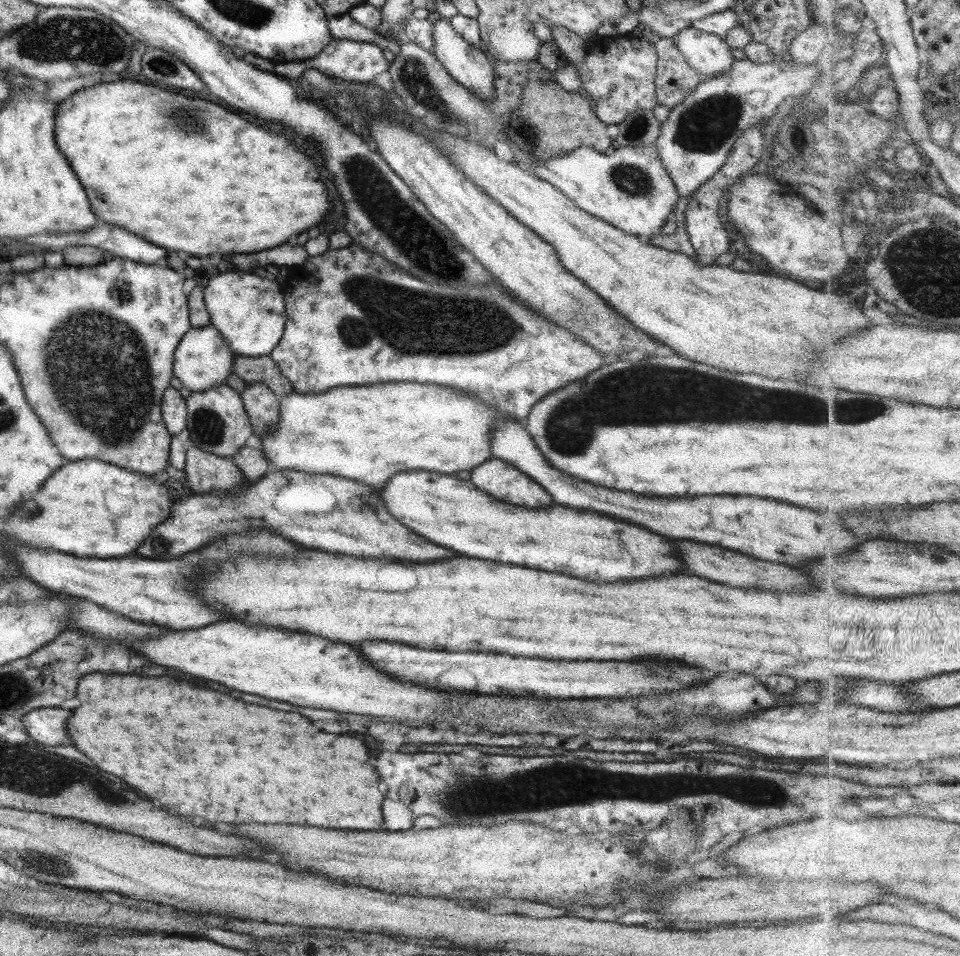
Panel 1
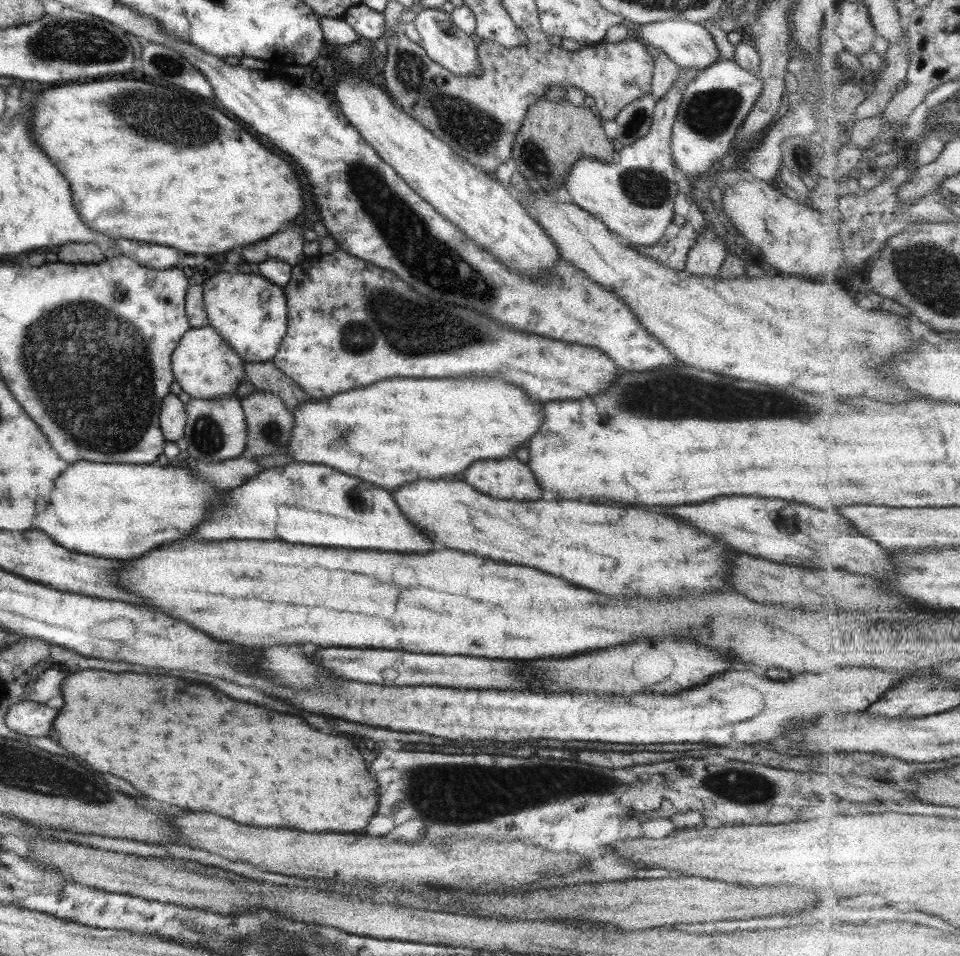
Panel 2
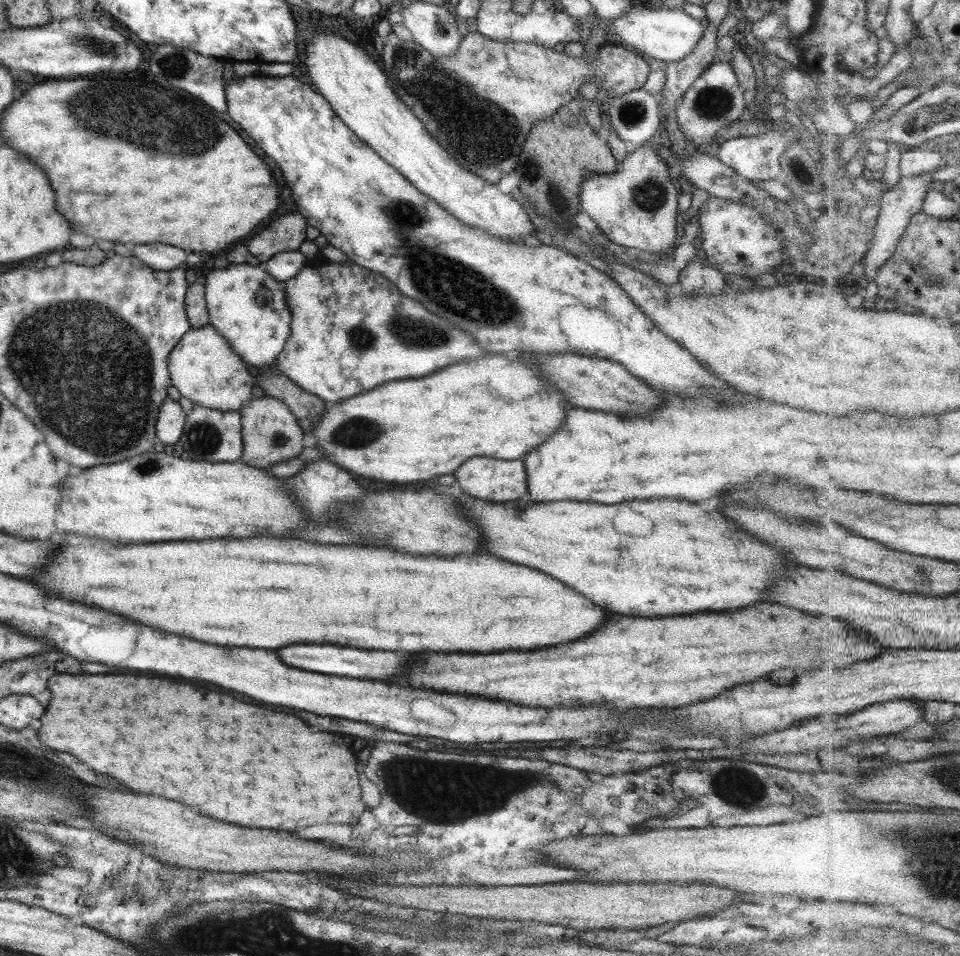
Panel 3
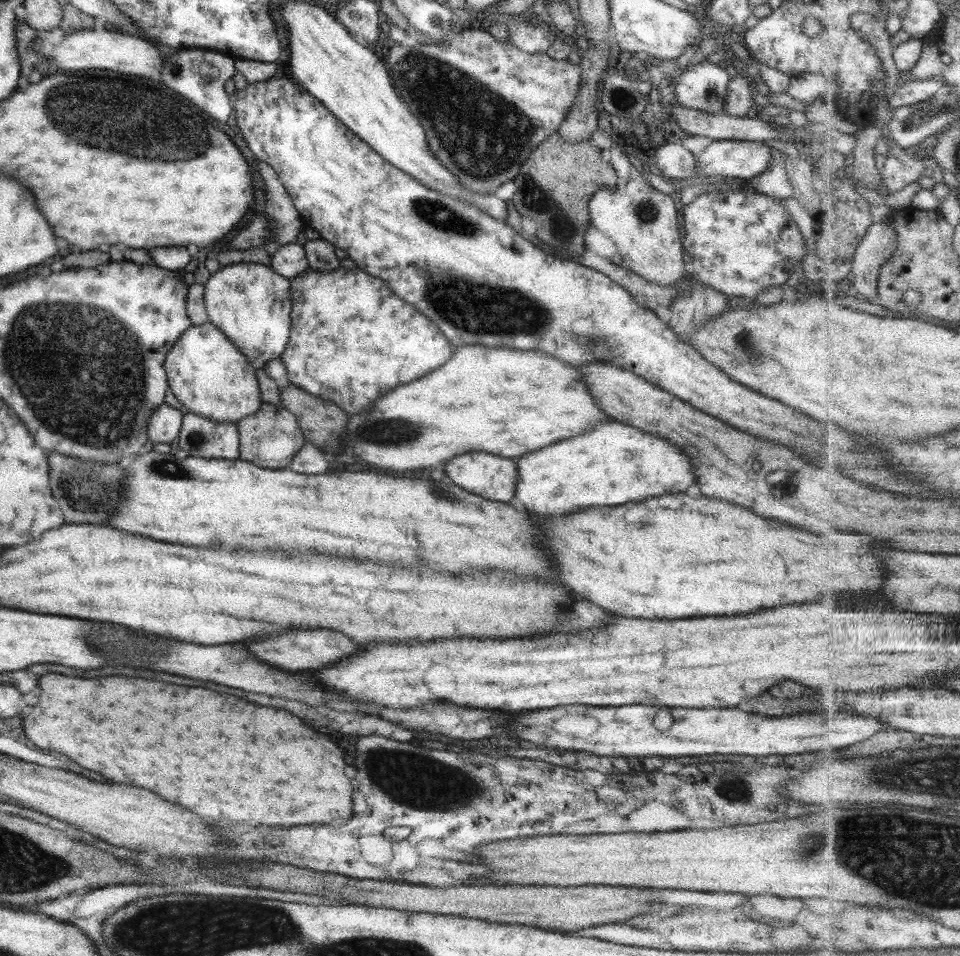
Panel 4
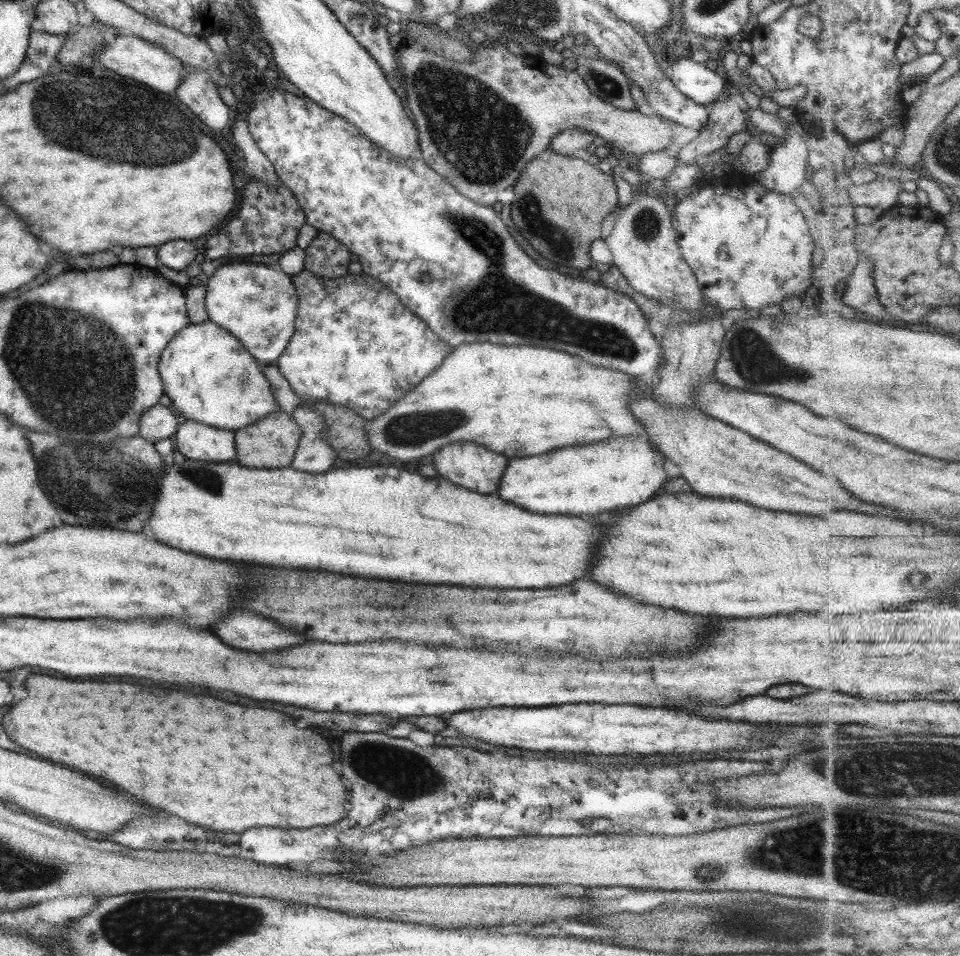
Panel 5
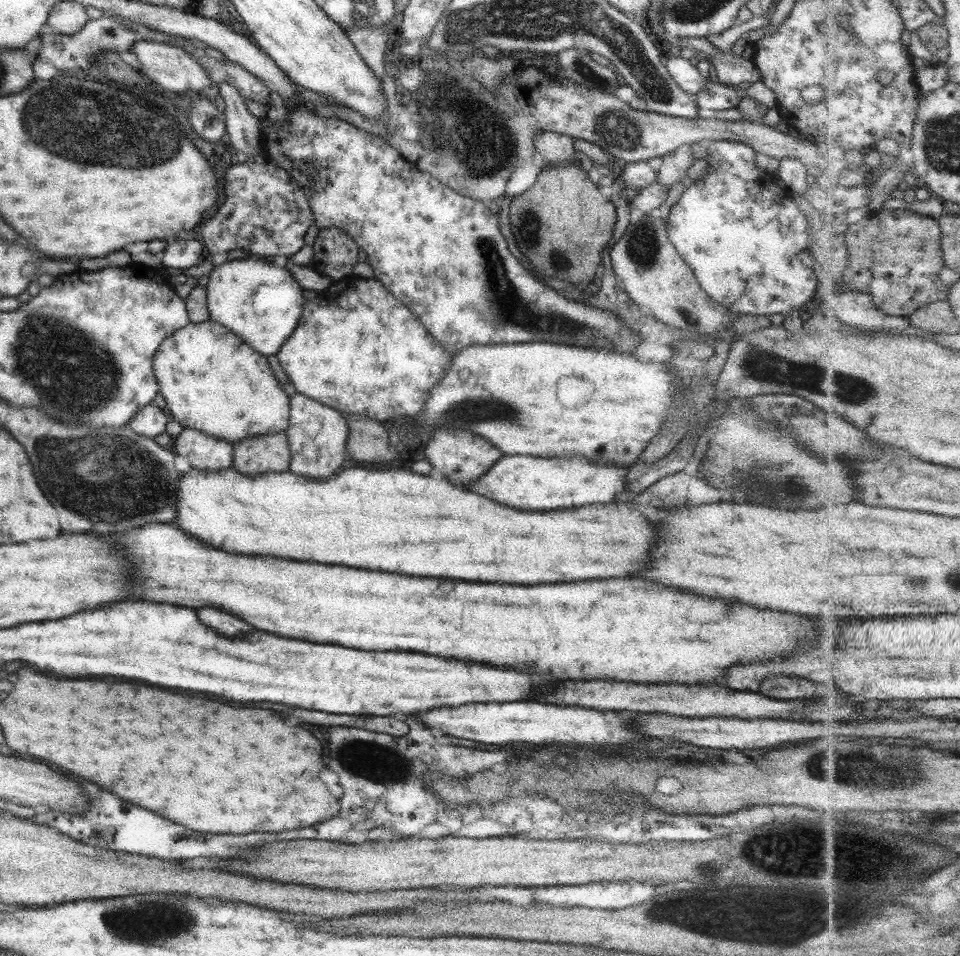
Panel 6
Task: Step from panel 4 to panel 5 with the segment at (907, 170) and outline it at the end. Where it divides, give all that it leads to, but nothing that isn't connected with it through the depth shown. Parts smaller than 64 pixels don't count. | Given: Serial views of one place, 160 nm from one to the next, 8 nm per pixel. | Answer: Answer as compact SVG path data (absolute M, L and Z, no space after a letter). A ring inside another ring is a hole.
M884 179L879 185L853 185L850 184L848 193L853 202L859 206L877 206L881 209L888 209L897 205L897 196L903 192L903 186L898 180Z

